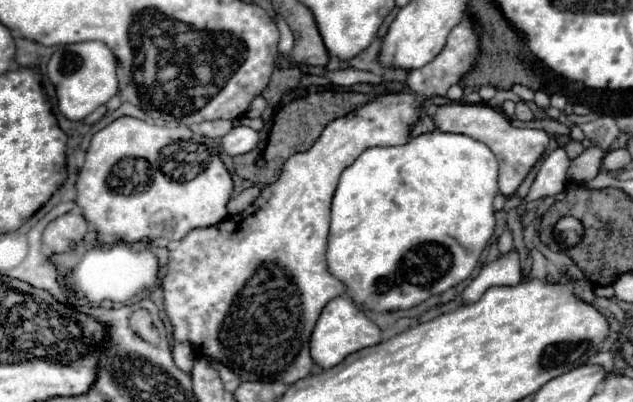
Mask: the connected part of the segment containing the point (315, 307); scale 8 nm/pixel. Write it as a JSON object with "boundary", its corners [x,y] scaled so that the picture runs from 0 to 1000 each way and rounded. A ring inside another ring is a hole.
{"boundary":[[[735,40],[728,50],[728,60],[722,60],[709,95],[706,95],[706,109],[703,119],[690,134],[687,149],[681,149],[678,159],[671,159],[668,169],[659,169],[659,174],[646,174],[643,179],[643,199],[640,199],[640,224],[637,229],[621,229],[621,234],[605,234],[592,249],[583,249],[580,259],[573,259],[567,274],[558,274],[555,284],[548,289],[539,289],[539,294],[529,294],[526,303],[520,303],[510,323],[510,333],[504,338],[504,348],[494,358],[494,368],[488,368],[485,378],[476,378],[476,383],[466,383],[460,388],[450,413],[447,413],[447,433],[444,443],[428,458],[428,463],[419,463],[412,488],[403,498],[400,512],[393,512],[390,522],[384,522],[381,532],[368,537],[368,542],[359,542],[340,562],[330,562],[330,567],[308,567],[302,572],[289,597],[276,602],[267,612],[267,682],[258,692],[258,726],[261,726],[261,776],[273,806],[273,851],[302,851],[308,861],[308,876],[311,881],[321,881],[321,886],[333,886],[340,896],[346,896],[349,905],[355,905],[359,915],[365,915],[381,945],[409,945],[409,950],[450,950],[450,955],[463,955],[469,945],[479,945],[488,935],[488,920],[494,910],[494,896],[491,896],[491,881],[488,881],[488,841],[491,841],[491,826],[494,826],[494,811],[510,771],[510,761],[545,731],[545,711],[542,701],[536,701],[529,687],[520,682],[517,672],[517,657],[513,657],[513,617],[517,617],[517,577],[520,577],[520,522],[523,522],[523,498],[526,498],[526,483],[529,483],[529,463],[536,458],[536,433],[542,433],[542,423],[548,413],[555,413],[561,403],[561,393],[567,393],[567,383],[573,383],[573,373],[586,368],[586,363],[630,363],[637,353],[646,348],[646,328],[649,328],[649,313],[662,299],[662,284],[665,284],[665,269],[668,269],[668,254],[675,244],[684,244],[684,239],[703,239],[706,224],[716,214],[716,209],[725,209],[750,164],[754,144],[760,134],[760,100],[757,100],[757,85],[750,80],[747,70],[747,55],[741,40]]]}

